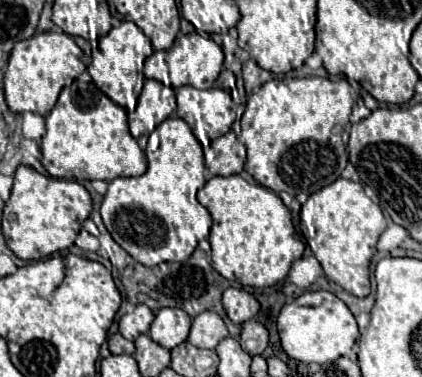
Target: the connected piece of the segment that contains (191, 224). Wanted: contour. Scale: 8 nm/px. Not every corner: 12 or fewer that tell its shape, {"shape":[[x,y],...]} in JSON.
{"shape":[[169,117],[147,171],[109,183],[101,217],[141,265],[209,237],[201,143]]}

